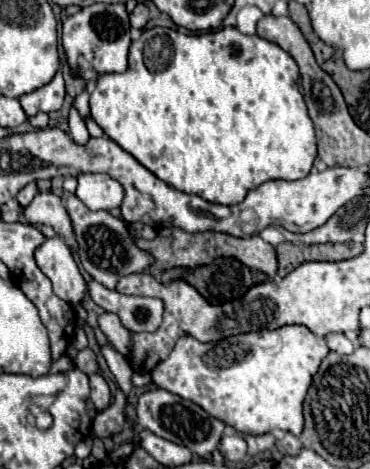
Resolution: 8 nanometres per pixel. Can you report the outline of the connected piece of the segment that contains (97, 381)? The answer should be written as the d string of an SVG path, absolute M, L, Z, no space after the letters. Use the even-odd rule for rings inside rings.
M90 374L88 378L90 378L90 398L92 398L96 410L100 412L100 410L108 408L108 404L110 404L110 398L112 398L110 388L100 374Z

